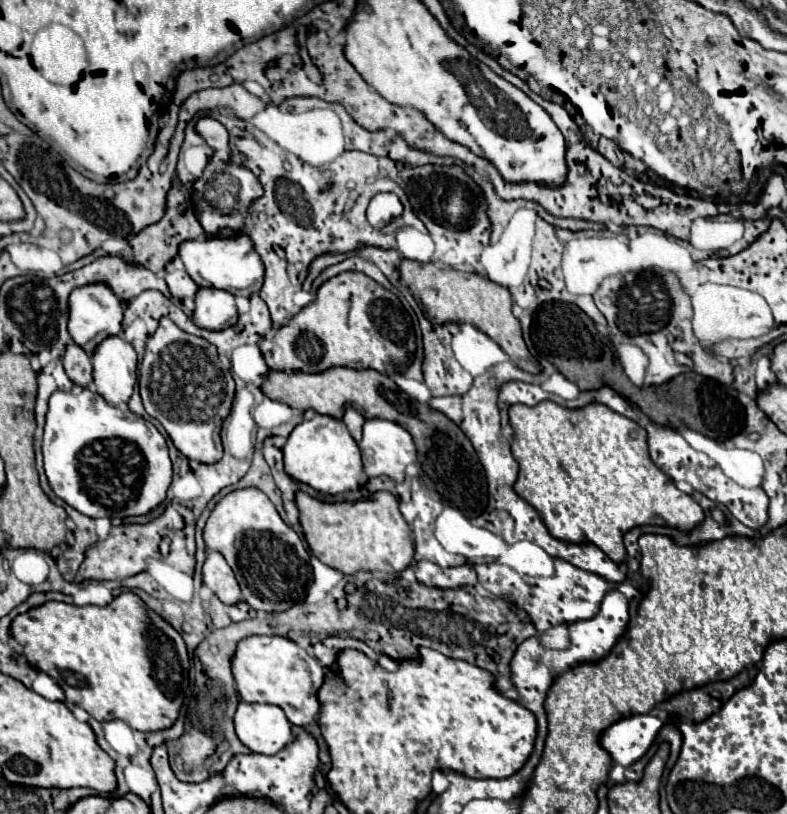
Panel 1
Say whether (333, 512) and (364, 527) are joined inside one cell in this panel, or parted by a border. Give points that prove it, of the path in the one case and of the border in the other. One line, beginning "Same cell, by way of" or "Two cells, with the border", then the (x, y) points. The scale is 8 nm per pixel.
Same cell, by way of (349, 516)

